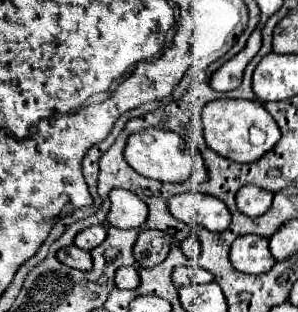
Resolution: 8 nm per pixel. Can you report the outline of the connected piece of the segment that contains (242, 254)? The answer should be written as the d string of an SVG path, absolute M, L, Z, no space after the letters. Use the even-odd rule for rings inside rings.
M259 235L237 237L231 245L229 261L241 273L267 273L275 263L269 253L269 241Z

